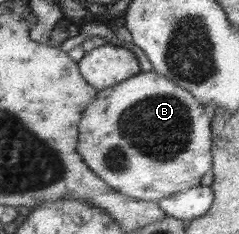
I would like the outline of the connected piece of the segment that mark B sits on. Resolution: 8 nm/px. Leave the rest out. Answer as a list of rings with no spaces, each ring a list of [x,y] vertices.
[[[154,70],[138,73],[137,76],[130,77],[129,80],[122,81],[119,85],[98,91],[97,98],[94,99],[93,104],[90,104],[89,108],[86,109],[82,120],[80,120],[80,124],[78,124],[80,129],[77,153],[82,157],[82,161],[84,161],[94,173],[98,174],[98,177],[103,178],[110,186],[118,190],[118,193],[126,194],[128,197],[137,200],[156,202],[173,193],[200,186],[200,179],[204,177],[204,173],[212,169],[213,153],[210,153],[210,149],[213,149],[213,127],[210,127],[210,125],[213,125],[212,121],[214,121],[214,115],[215,111],[200,105],[198,100],[194,98],[188,90],[182,89],[181,86],[178,86],[166,76],[156,73]]]

